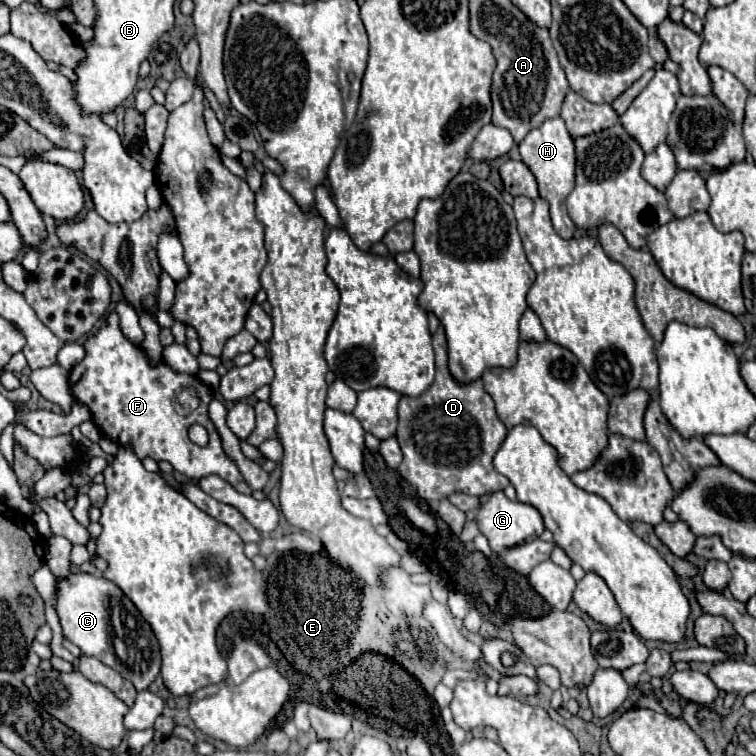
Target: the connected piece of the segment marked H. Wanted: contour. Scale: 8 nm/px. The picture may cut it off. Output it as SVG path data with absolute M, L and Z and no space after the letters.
M552 118L546 120L540 128L534 128L528 132L528 136L520 142L520 154L522 162L530 168L538 182L538 192L540 198L544 198L550 204L550 218L552 226L558 232L558 236L570 240L576 232L574 222L570 220L566 212L566 196L574 188L574 164L576 164L576 154L574 154L574 140L570 138L566 124L562 118Z

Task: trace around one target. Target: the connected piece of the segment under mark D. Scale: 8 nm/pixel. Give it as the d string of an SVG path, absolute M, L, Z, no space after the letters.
M440 326L432 336L436 354L436 378L434 384L418 398L400 398L398 404L398 442L404 452L404 460L398 468L402 478L416 488L422 500L438 502L454 492L470 496L484 496L504 490L510 482L498 474L492 466L492 458L506 438L506 426L498 420L494 400L484 390L482 380L472 384L458 384L448 372L446 336Z

